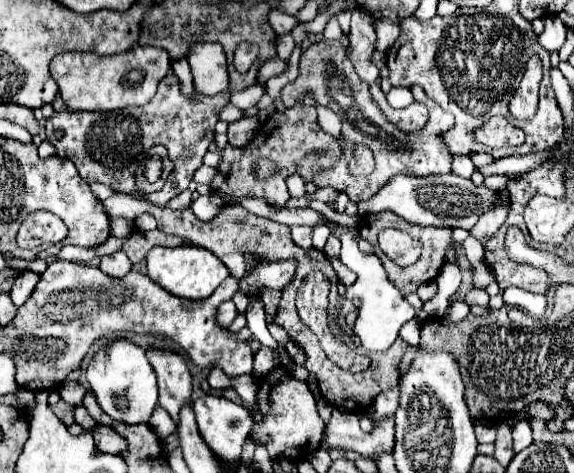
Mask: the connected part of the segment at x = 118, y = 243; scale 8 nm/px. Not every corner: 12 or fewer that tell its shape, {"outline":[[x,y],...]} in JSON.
{"outline":[[111,236],[105,244],[97,248],[99,256],[119,252],[125,238]]}

